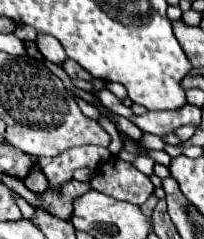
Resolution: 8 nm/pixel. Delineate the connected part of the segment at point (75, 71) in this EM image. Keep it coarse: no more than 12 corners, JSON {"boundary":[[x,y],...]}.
{"boundary":[[66,59],[62,69],[70,77],[92,81],[84,67],[76,65],[76,61]]}

